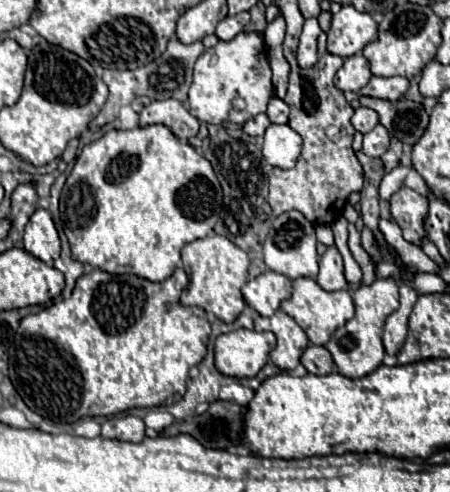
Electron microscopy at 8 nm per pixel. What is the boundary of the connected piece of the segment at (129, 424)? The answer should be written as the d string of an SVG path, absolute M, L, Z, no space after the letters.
M114 416L102 424L104 438L116 438L126 442L144 440L144 422L138 416Z

